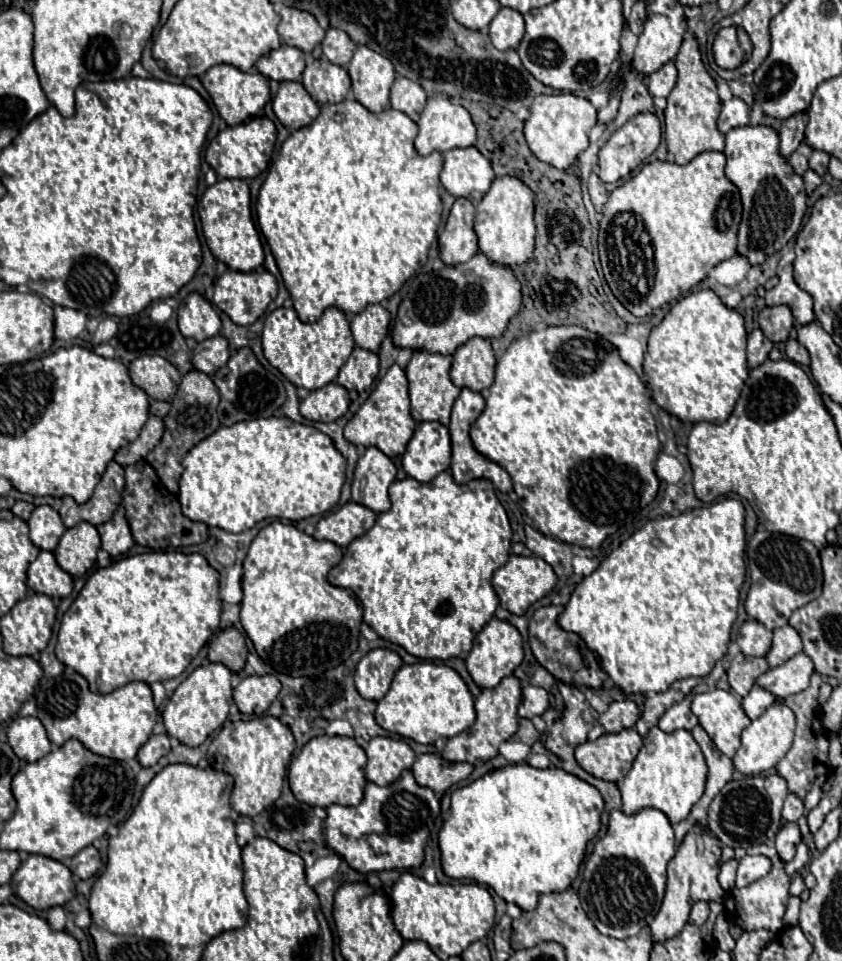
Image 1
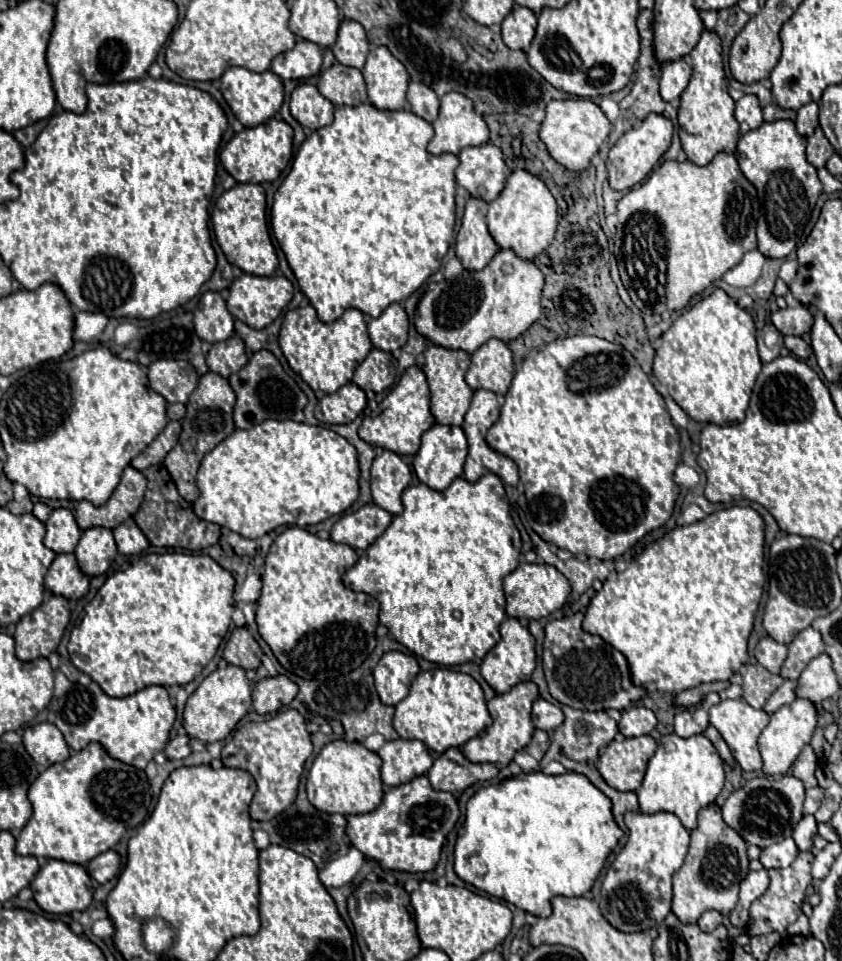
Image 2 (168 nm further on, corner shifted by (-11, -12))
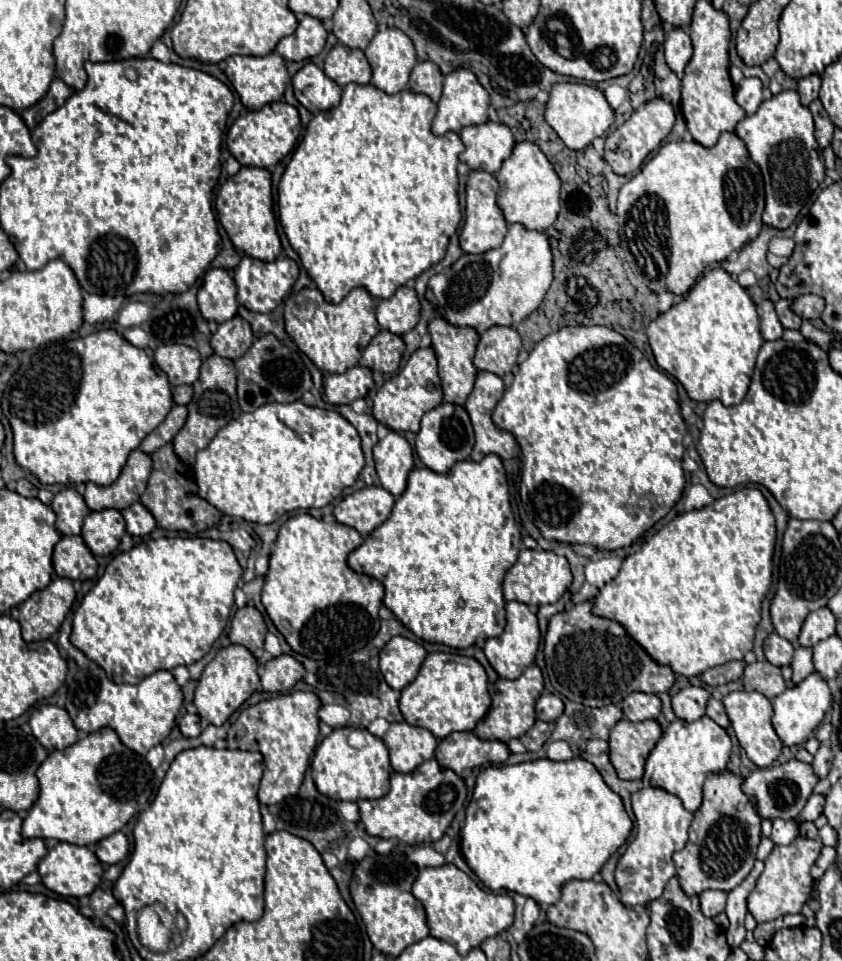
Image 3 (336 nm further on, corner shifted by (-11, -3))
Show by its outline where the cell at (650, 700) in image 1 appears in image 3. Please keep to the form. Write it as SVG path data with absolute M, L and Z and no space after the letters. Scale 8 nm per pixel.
M733 660L733 662L727 662L725 666L717 666L717 668L709 670L709 672L705 672L701 678L703 678L703 682L707 682L709 686L727 684L727 682L739 680L741 674L743 674L743 670L745 670L745 666L747 666L745 662L737 662L737 660Z

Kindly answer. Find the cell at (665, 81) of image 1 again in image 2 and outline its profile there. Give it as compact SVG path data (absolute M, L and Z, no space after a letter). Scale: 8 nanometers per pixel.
M679 59L671 63L663 63L663 73L661 73L661 97L671 103L681 97L685 91L687 83L691 79L691 63L689 59Z

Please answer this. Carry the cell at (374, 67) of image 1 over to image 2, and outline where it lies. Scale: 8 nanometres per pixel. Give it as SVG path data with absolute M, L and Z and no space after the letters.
M373 47L363 67L369 103L381 111L401 111L409 85L407 69L397 61L387 47Z

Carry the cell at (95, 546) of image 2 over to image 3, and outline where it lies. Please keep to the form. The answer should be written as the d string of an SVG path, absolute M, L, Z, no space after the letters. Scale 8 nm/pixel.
M113 508L89 512L81 532L85 544L95 556L113 554L119 548L123 534L125 534L125 520L121 512Z

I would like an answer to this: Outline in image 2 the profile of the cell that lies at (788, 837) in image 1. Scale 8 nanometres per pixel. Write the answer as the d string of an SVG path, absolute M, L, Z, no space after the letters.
M811 815L803 817L801 823L797 823L797 827L793 829L793 839L795 839L799 851L811 851L815 835L817 835L817 821Z

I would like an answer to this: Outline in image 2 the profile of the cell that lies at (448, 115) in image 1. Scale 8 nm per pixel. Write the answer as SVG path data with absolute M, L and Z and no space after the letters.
M447 93L441 99L433 129L435 137L427 147L431 155L459 155L465 147L479 147L489 141L489 129L483 117L473 111L473 103L461 93Z

